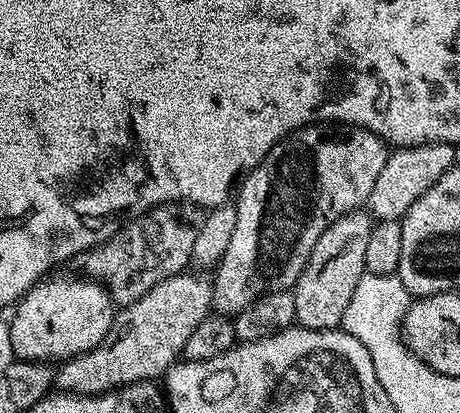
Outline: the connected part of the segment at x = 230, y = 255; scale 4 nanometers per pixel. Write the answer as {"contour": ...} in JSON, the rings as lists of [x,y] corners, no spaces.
{"contour":[[[311,123],[291,131],[287,137],[277,141],[266,158],[241,178],[240,188],[236,193],[236,228],[228,242],[228,251],[224,251],[213,274],[215,277],[212,277],[213,312],[237,315],[256,303],[256,299],[260,299],[265,293],[293,290],[312,255],[313,247],[325,229],[342,216],[361,210],[366,205],[387,156],[386,142],[372,131],[361,129],[359,125]]]}

